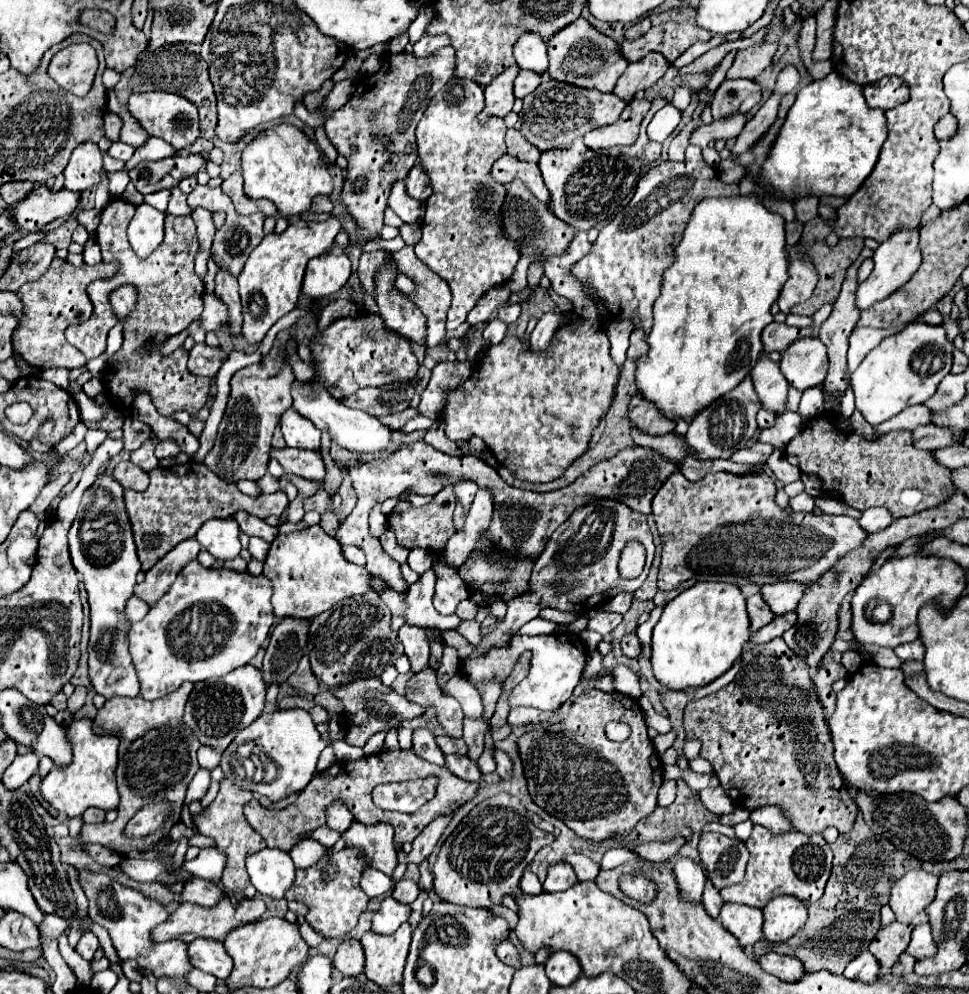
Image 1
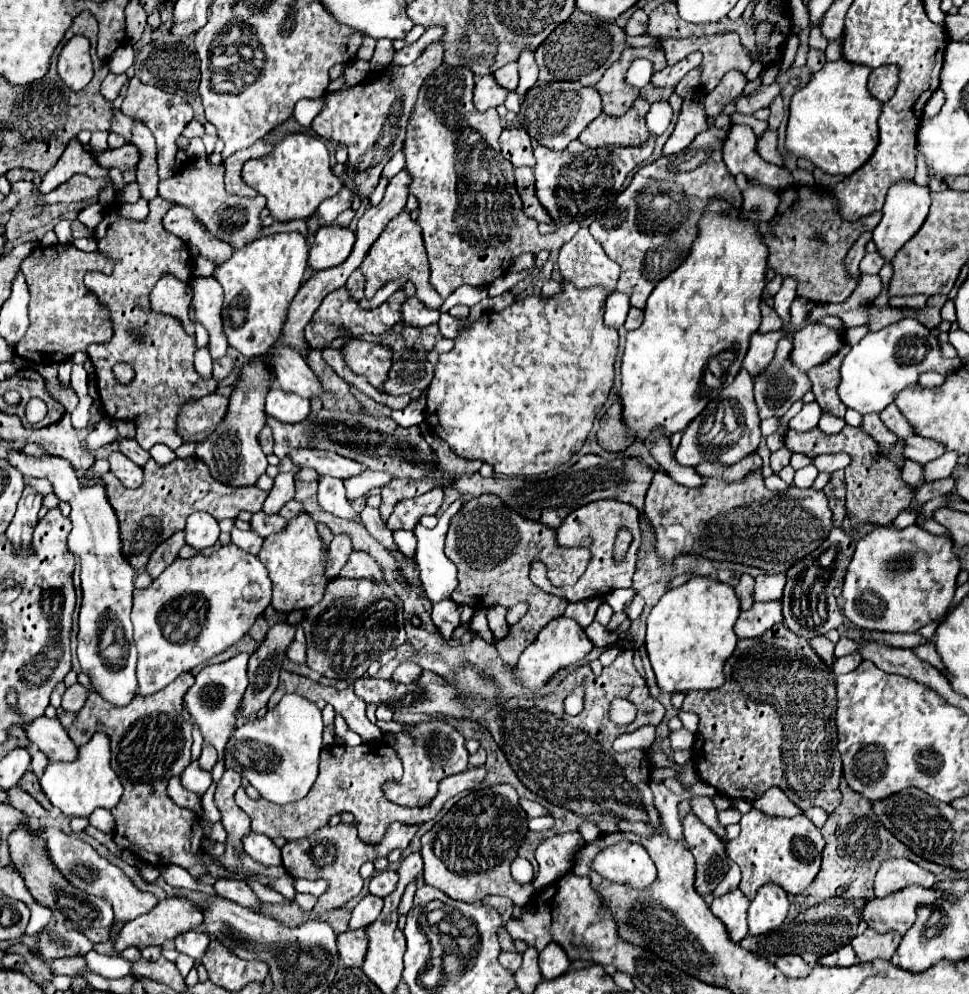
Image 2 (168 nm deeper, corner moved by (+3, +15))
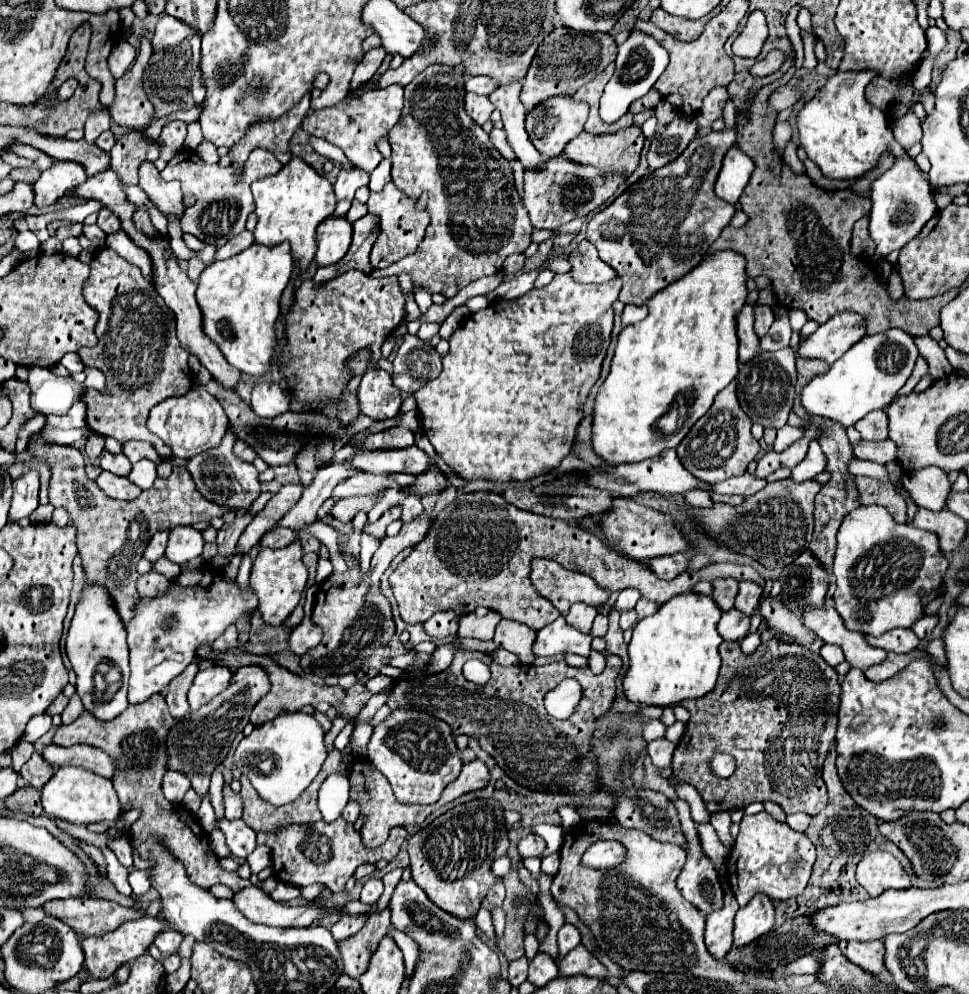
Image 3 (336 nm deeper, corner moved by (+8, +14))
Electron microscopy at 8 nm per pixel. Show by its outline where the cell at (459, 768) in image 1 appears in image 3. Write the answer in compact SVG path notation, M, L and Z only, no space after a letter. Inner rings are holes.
M394 709L388 719L374 727L368 743L368 761L372 761L372 765L384 773L400 803L418 805L438 801L444 787L460 775L462 767L452 729L444 721L414 709Z

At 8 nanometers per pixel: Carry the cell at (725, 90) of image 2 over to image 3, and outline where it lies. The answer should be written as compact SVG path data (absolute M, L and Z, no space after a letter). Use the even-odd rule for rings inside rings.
M714 87L714 89L706 95L706 99L704 99L702 109L700 109L700 113L696 115L696 123L698 123L700 127L704 127L704 129L710 129L710 125L712 125L716 119L722 117L722 111L724 111L726 101L728 101L728 91L726 91L726 87Z

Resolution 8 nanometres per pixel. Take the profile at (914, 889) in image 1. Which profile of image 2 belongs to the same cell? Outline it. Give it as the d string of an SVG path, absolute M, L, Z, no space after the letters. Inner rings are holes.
M889 858L877 870L873 888L877 898L885 898L893 892L899 892L901 888L907 888L909 884L931 888L935 884L935 874L907 858Z

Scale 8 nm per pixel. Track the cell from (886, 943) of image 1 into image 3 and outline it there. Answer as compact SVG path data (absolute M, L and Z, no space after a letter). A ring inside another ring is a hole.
M850 941L844 949L844 955L864 971L880 975L884 971L884 943L882 941Z

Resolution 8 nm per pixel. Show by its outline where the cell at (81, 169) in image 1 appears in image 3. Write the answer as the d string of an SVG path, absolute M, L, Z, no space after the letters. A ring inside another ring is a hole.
M54 161L54 165L42 171L40 179L34 183L34 205L40 209L48 207L68 195L86 179L88 177L82 165L76 165L74 161Z

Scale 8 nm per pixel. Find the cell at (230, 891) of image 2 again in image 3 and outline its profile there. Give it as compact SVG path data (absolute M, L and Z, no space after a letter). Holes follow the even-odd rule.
M246 887L240 893L234 893L234 905L242 915L254 923L274 925L274 927L310 927L330 913L346 915L344 909L326 909L324 905L282 905L270 899L260 887Z

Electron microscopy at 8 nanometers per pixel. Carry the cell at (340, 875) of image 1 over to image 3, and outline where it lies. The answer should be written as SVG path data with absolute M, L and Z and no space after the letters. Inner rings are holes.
M342 817L334 823L318 821L314 825L288 825L276 833L264 833L258 831L258 841L270 847L272 851L272 869L274 877L282 883L290 883L296 887L322 883L332 893L338 893L344 889L346 881L354 875L358 865L362 863L376 863L380 859L392 861L406 839L404 827L394 827L388 841L376 849L370 849L362 843L360 833L354 829L352 823L344 821Z

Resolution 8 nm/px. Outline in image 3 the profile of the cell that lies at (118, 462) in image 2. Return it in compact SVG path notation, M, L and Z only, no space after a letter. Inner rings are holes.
M102 471L100 477L96 479L96 485L112 499L118 499L118 501L132 501L140 495L142 489L138 489L136 485L132 485L126 477L114 477L112 473L106 473Z

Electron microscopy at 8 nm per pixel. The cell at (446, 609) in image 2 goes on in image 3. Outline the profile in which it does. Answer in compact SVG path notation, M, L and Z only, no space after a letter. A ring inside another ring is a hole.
M414 651L398 655L394 658L391 658L388 662L388 665L404 670L407 669L409 666L412 666L416 657L419 655L420 653Z

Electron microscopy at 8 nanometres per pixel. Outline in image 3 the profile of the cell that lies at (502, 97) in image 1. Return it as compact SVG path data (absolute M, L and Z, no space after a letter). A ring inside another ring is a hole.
M466 93L464 105L466 105L468 117L476 121L478 125L484 125L490 119L490 113L494 111L494 105L490 103L490 99L484 95L476 95L476 93Z

